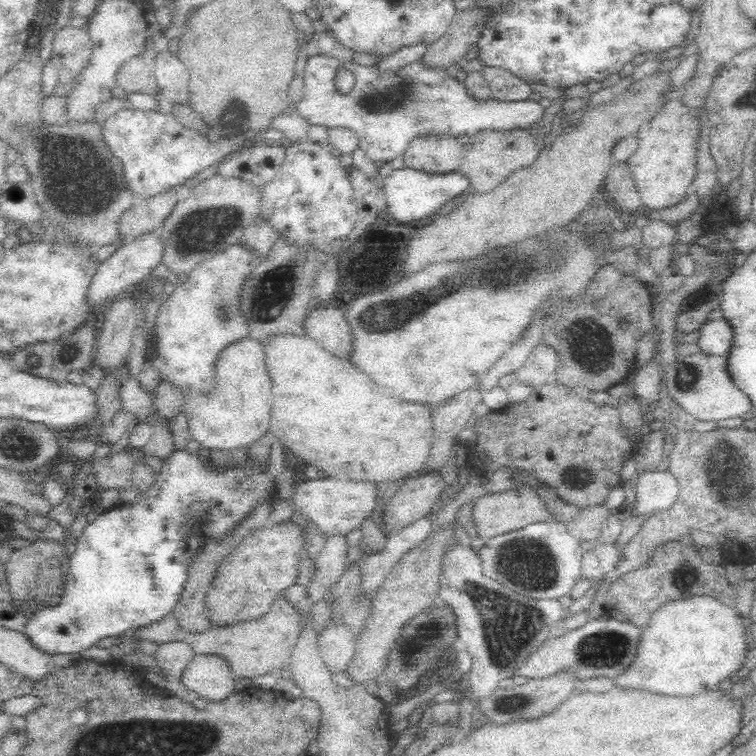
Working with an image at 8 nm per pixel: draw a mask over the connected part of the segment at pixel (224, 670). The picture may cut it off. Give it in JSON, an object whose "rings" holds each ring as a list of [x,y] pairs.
{"rings":[[[195,654],[180,678],[189,688],[207,702],[222,700],[234,690],[234,674],[228,661],[216,654]]]}

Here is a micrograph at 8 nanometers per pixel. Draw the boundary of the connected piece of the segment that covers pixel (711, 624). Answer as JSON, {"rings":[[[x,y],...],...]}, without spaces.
{"rings":[[[690,596],[662,604],[652,612],[648,626],[640,634],[632,666],[614,678],[616,686],[642,688],[654,694],[694,696],[714,690],[726,674],[742,664],[745,628],[733,606],[720,604],[719,598]]]}

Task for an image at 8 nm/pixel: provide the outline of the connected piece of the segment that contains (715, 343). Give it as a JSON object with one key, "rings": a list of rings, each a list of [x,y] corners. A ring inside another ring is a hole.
{"rings":[[[727,318],[707,321],[700,326],[697,344],[706,354],[727,355],[734,344],[735,328]]]}

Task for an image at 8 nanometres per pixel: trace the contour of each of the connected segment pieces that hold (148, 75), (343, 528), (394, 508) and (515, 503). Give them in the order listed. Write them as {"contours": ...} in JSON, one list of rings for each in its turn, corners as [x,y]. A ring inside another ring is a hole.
{"contours":[[[[150,54],[128,60],[118,72],[117,83],[127,94],[158,94],[159,86],[154,78],[154,60],[150,58]]],[[[339,476],[320,477],[319,480],[308,480],[297,484],[297,491],[292,499],[296,511],[300,511],[311,520],[327,537],[332,534],[348,534],[360,528],[364,522],[372,521],[378,506],[378,490],[369,482],[346,480]]],[[[441,472],[418,474],[402,482],[402,486],[388,499],[385,528],[389,534],[412,525],[431,514],[432,508],[444,498],[444,490],[454,494],[457,485],[450,485],[442,478]]],[[[516,487],[502,494],[490,494],[477,500],[474,509],[474,522],[479,529],[480,537],[484,540],[496,538],[506,532],[518,530],[522,526],[538,522],[549,522],[552,514],[546,508],[545,502],[538,496],[538,492],[531,487]]]]}

